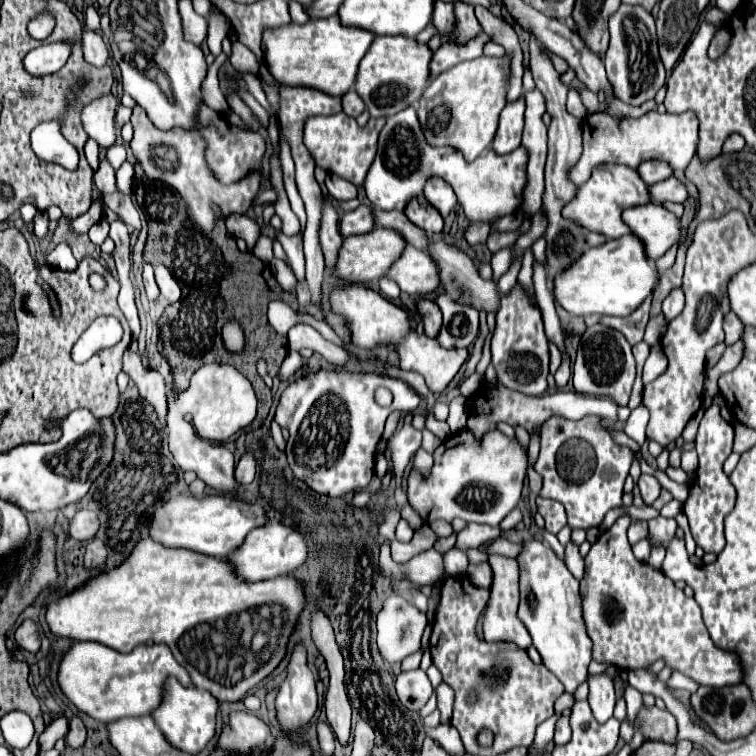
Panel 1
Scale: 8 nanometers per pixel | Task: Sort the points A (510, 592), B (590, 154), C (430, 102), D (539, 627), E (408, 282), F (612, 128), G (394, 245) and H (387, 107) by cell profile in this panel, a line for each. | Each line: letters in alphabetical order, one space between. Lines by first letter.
A
B F
C
D
E
G
H

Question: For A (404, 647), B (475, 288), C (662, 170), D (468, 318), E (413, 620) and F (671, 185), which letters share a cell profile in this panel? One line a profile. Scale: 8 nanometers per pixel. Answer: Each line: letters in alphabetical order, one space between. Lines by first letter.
A E
B
C
D
F

